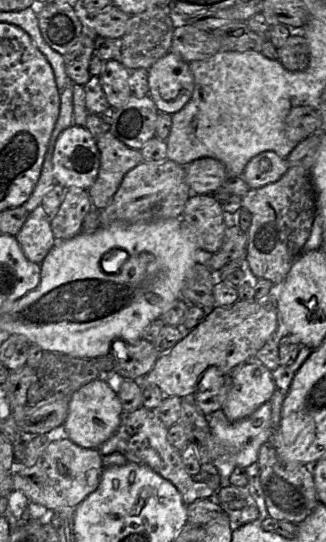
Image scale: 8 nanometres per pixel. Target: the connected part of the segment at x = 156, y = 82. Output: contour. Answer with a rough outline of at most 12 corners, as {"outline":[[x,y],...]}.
{"outline":[[171,51],[148,68],[147,95],[170,115],[194,90],[189,63]]}

